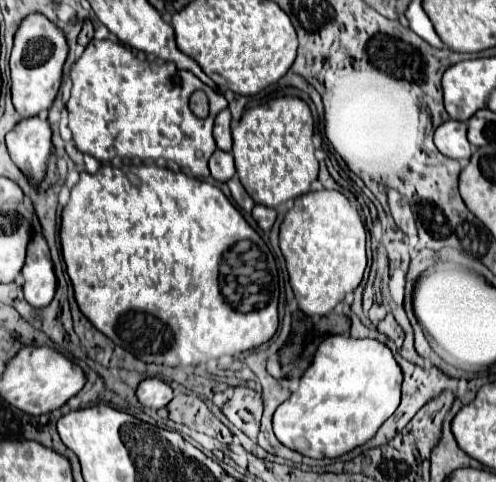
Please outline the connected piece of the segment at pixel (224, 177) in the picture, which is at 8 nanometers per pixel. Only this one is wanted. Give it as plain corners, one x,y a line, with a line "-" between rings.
216,150
210,158
210,172
212,172
212,178
218,180
218,182
228,182
232,176
234,176
234,160
232,160
232,154
228,152
222,152
222,150

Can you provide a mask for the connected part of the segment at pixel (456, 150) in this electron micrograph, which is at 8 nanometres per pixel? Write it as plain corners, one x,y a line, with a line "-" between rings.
446,120
444,124
440,124
434,134
434,144
448,158
468,160
470,144
466,140
466,122

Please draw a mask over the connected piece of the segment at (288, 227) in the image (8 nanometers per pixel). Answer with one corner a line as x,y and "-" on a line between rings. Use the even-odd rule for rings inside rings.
338,190
308,192
294,200
294,206
280,224
280,250
286,260
290,286
294,290
298,308
308,316
328,316
346,294
354,292
362,282
366,270
366,228
356,208

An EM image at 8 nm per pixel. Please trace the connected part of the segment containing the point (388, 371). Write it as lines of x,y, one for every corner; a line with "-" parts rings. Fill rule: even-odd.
328,336
326,340
322,340
312,364
302,374
298,390
276,408
272,418
274,434
286,448
300,452
302,456
338,458
368,442
376,434
376,430
394,414
400,404
400,384
402,370
388,346
370,338
354,340
344,336

